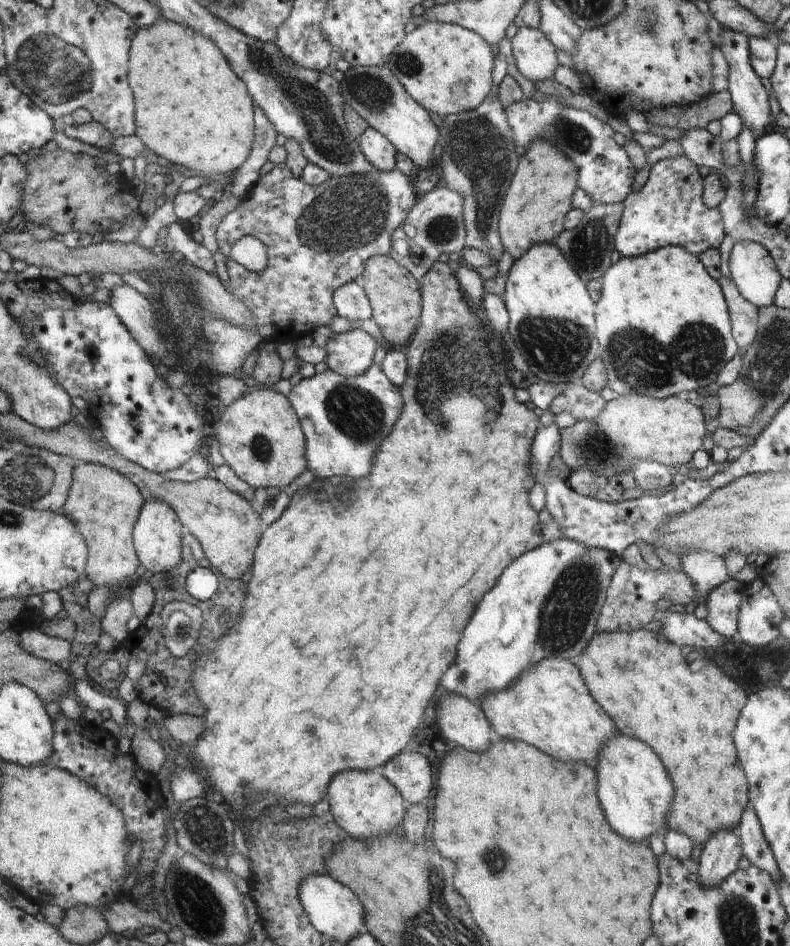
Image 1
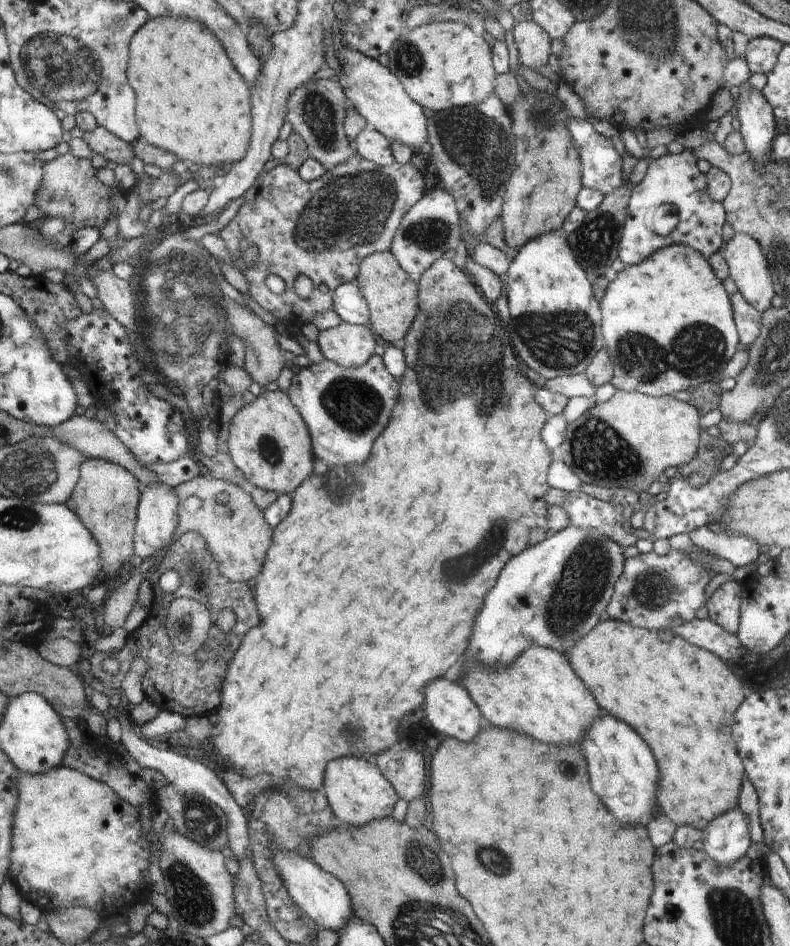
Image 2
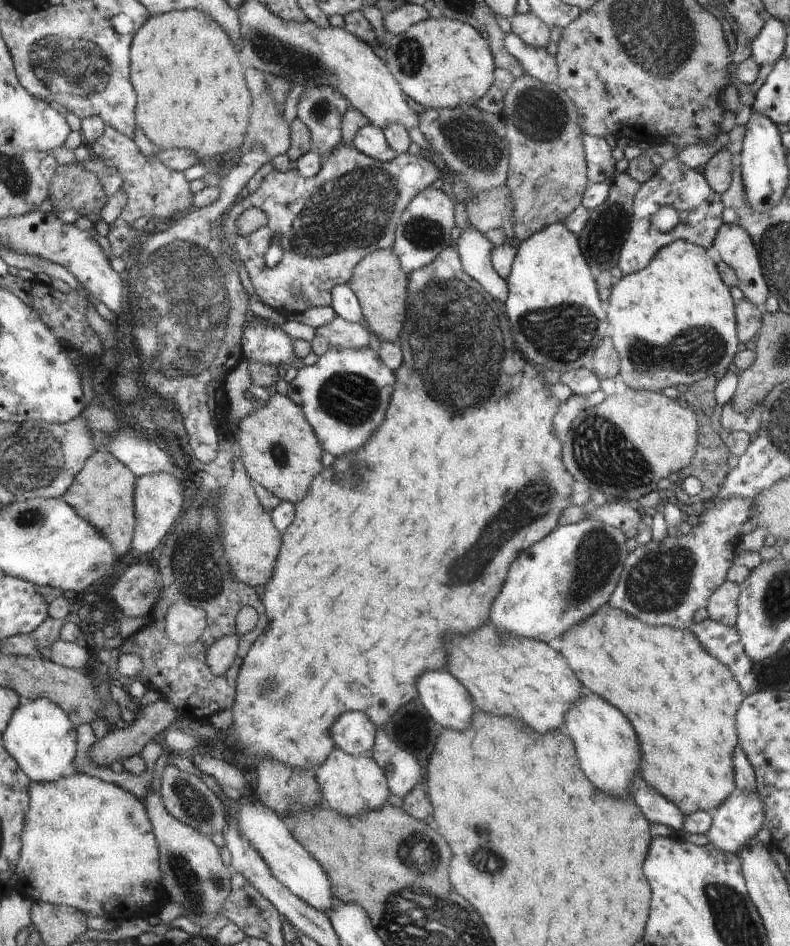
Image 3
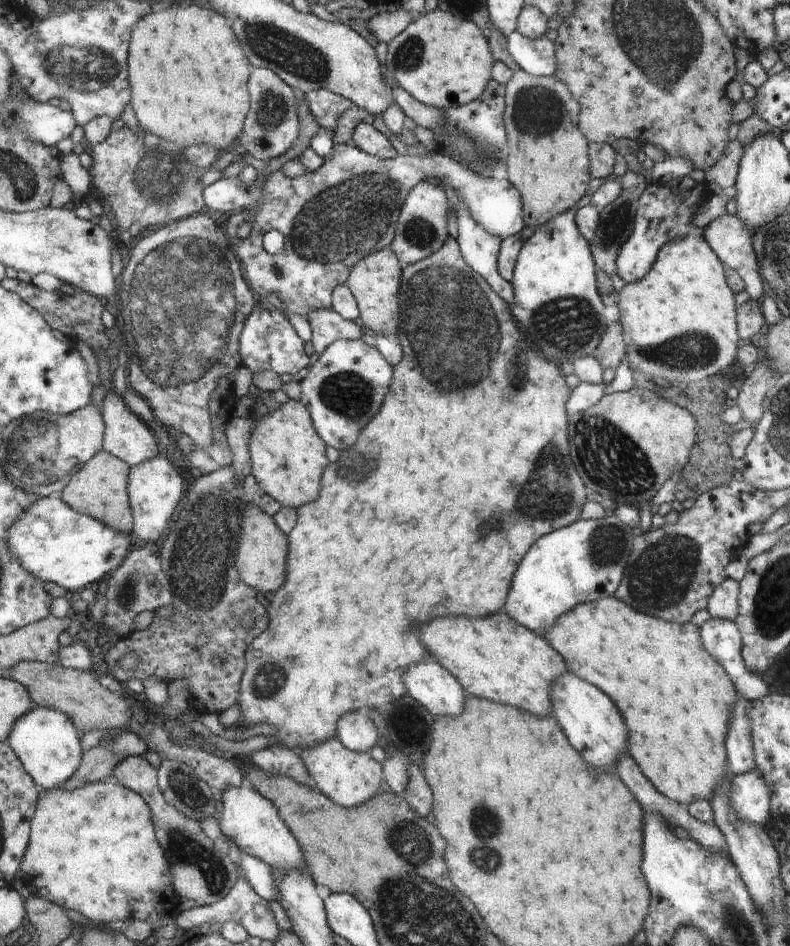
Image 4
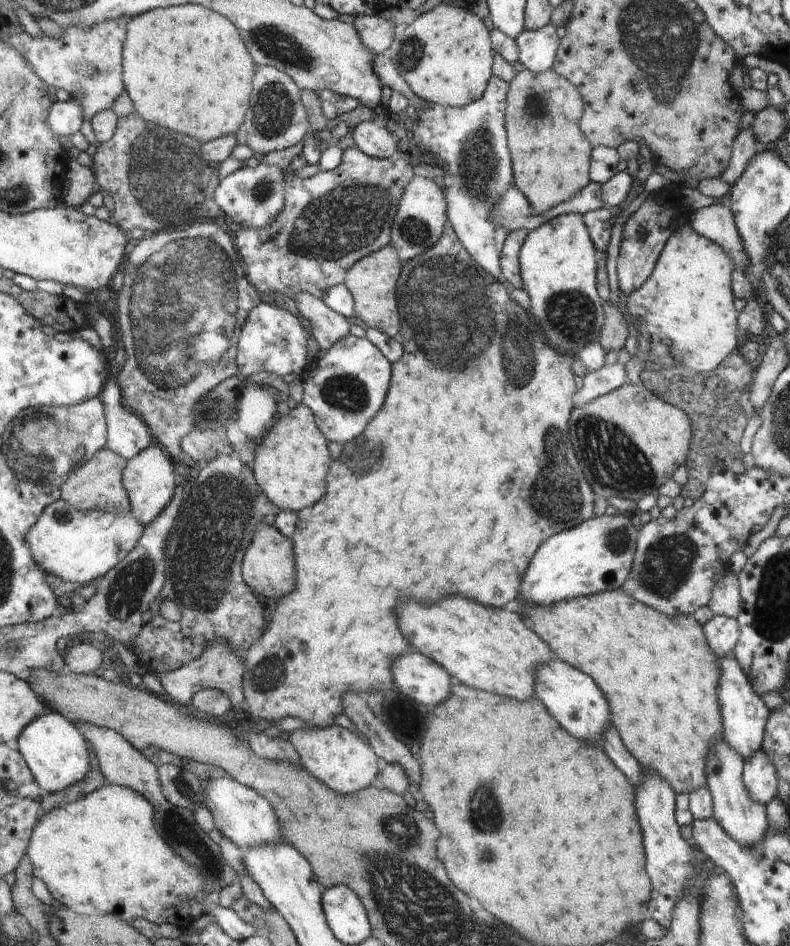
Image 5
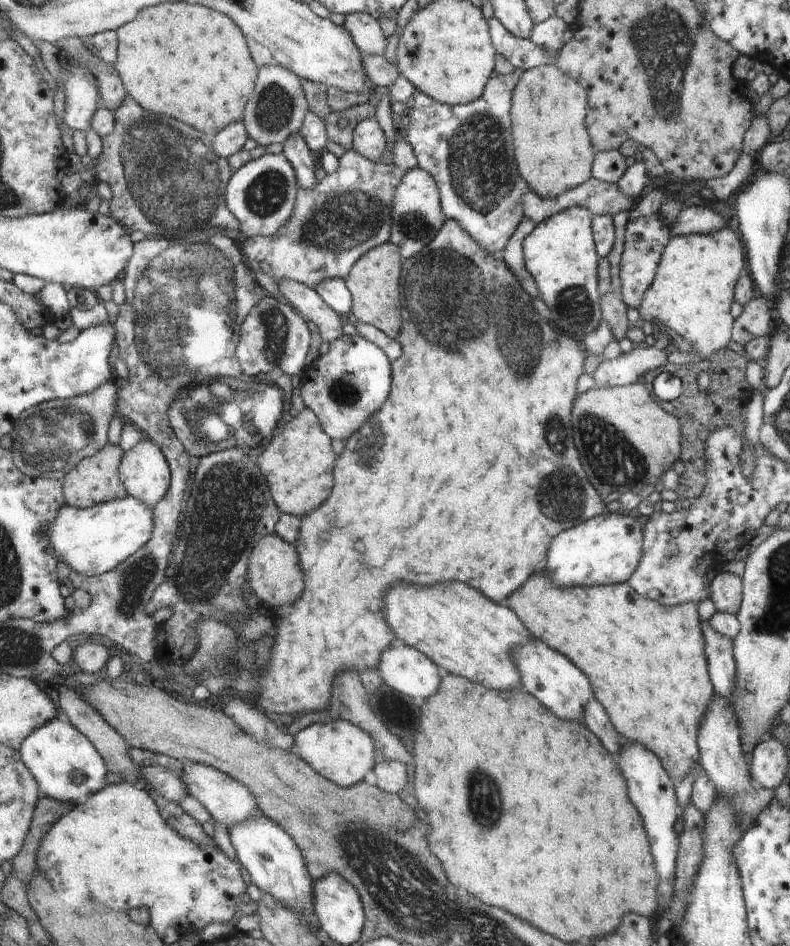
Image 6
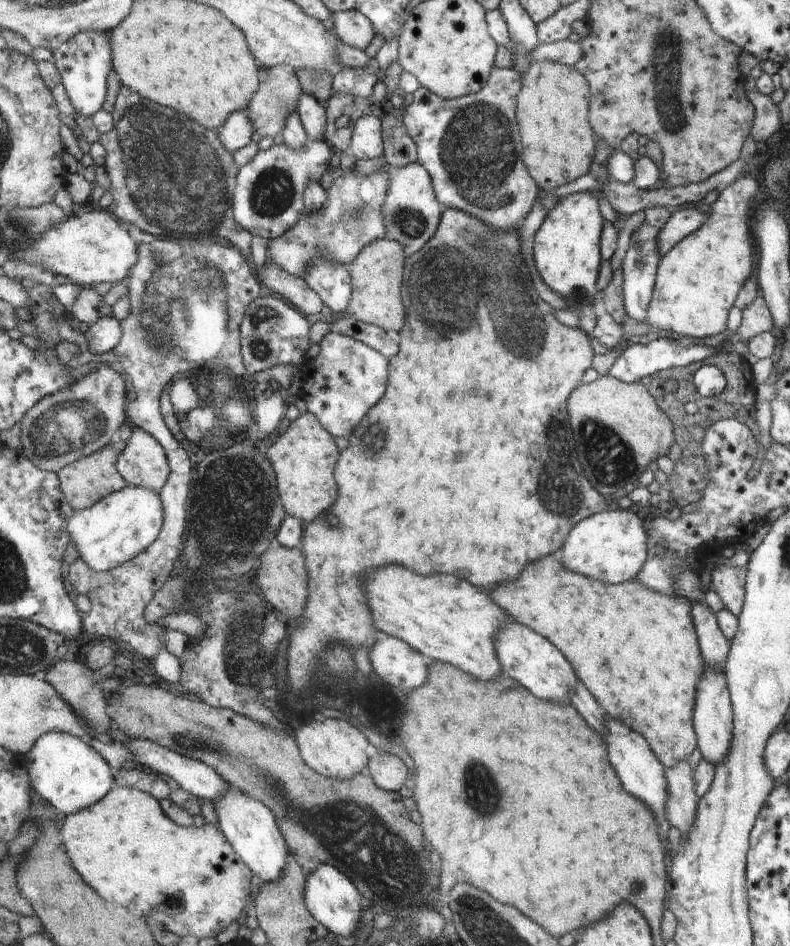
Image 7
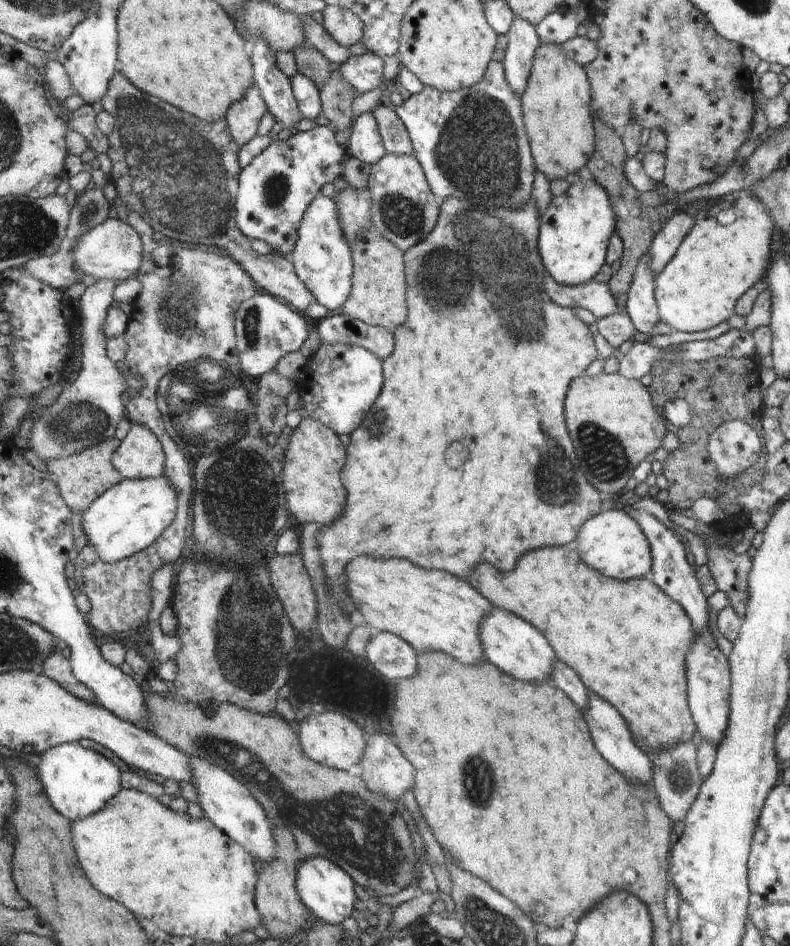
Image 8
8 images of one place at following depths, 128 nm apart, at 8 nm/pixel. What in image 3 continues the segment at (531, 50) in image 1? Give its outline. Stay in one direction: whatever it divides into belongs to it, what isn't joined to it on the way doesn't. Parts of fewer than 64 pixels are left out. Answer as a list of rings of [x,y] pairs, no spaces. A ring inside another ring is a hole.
[[[534,12],[515,13],[511,18],[511,31],[528,46],[546,48],[550,39],[549,25]]]

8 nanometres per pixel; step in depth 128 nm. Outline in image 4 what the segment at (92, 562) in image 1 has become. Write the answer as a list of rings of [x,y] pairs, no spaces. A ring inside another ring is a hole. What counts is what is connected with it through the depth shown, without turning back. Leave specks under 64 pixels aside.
[[[106,450],[99,452],[86,466],[74,476],[72,482],[60,495],[79,513],[90,514],[118,532],[134,534],[135,514],[130,496],[130,474],[132,467],[123,458]]]

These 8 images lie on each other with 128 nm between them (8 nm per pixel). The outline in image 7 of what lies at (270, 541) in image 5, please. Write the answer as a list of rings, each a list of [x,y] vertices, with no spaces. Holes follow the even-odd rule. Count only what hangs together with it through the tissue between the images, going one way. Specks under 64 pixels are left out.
[[[282,545],[276,546],[276,548],[270,548],[264,552],[261,561],[262,564],[257,570],[257,582],[255,584],[259,592],[284,616],[288,616],[288,618],[300,616],[300,612],[302,612],[302,608],[309,598],[309,574],[301,549],[286,548]]]

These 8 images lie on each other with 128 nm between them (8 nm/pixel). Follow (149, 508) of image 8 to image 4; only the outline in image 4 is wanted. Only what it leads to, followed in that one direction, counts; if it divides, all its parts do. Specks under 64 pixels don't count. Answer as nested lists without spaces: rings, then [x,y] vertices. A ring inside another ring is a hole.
[[[60,495],[42,497],[28,508],[28,512],[12,526],[10,530],[10,548],[20,558],[20,562],[30,570],[34,576],[42,578],[45,582],[56,582],[66,590],[82,590],[94,582],[111,577],[129,558],[130,552],[135,549],[138,542],[134,534],[118,532],[114,526],[77,511]]]

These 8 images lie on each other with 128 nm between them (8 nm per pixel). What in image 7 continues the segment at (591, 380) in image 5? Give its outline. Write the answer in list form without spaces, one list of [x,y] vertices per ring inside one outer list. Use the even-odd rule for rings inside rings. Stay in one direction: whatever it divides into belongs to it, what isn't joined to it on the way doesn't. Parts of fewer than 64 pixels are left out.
[[[652,337],[647,345],[635,341],[632,345],[627,346],[616,358],[607,375],[630,384],[642,380],[644,376],[650,376],[658,370],[702,362],[712,354],[714,354],[714,350],[710,350],[708,346],[694,344],[689,340],[677,341],[674,337],[670,339]]]

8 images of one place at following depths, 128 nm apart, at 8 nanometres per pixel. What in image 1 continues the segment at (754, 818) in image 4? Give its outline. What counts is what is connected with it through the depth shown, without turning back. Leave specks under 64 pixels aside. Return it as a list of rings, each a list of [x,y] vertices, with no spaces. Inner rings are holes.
[[[735,830],[713,833],[703,845],[698,860],[697,874],[704,887],[720,884],[739,868],[738,862],[744,855],[740,844],[740,836]]]

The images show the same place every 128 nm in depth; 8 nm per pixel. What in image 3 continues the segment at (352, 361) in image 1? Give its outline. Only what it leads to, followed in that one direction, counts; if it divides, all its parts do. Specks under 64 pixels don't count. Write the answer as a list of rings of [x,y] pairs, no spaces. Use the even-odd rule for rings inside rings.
[[[338,315],[330,323],[315,329],[315,336],[310,344],[311,350],[319,357],[326,354],[330,348],[354,348],[358,350],[358,348],[366,348],[370,344],[370,331],[366,330],[362,324],[348,322]]]

